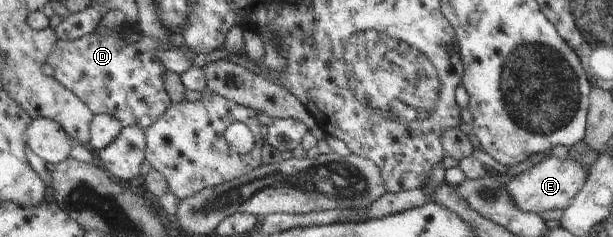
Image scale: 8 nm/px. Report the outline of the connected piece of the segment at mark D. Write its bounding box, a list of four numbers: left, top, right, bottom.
[47,28,180,129]

